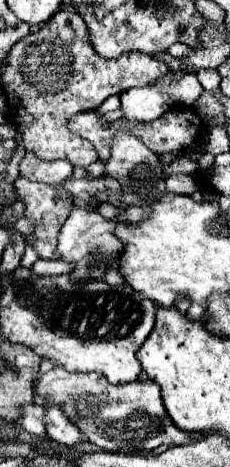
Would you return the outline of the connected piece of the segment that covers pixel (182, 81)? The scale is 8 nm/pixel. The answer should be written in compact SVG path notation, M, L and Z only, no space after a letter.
M177 73L175 81L165 89L165 93L169 97L173 97L175 103L185 105L185 107L193 107L193 103L203 93L203 87L201 87L201 83L197 81L195 75L181 75L181 73Z

